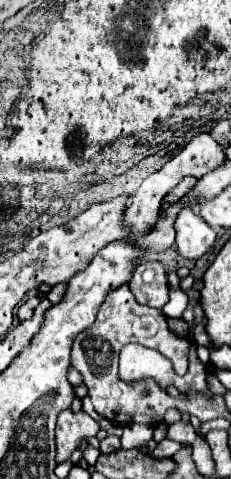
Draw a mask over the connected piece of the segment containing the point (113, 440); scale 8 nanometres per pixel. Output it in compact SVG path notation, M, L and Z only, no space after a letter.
M107 435L103 441L101 441L101 453L113 453L113 451L119 451L121 449L121 437L117 435Z

